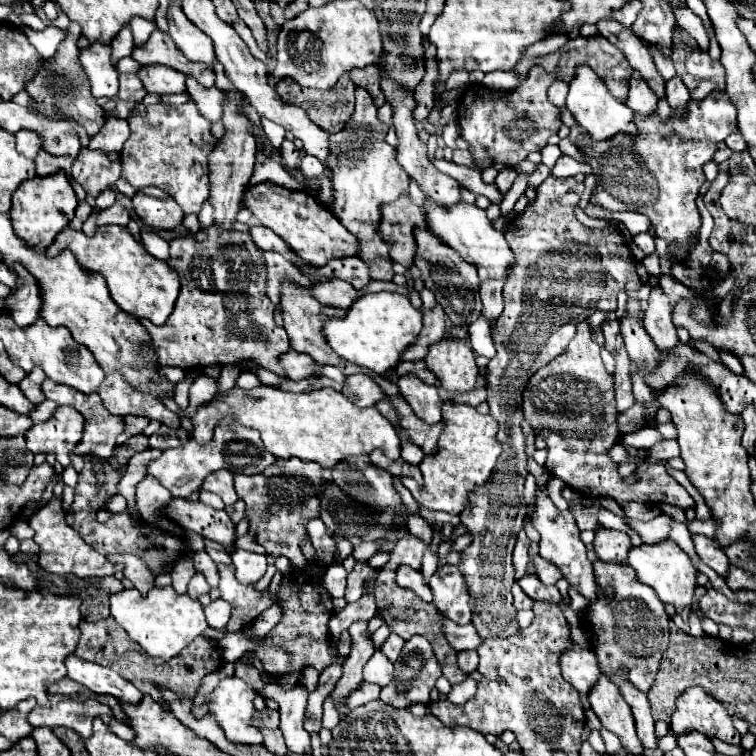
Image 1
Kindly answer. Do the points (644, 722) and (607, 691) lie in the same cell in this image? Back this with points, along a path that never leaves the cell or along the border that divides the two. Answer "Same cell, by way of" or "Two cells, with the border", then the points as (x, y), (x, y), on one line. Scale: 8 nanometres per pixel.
Two cells, with the border (608, 675), (609, 680), (617, 684), (623, 698), (625, 698), (632, 710), (636, 733), (642, 742), (642, 749), (645, 752)

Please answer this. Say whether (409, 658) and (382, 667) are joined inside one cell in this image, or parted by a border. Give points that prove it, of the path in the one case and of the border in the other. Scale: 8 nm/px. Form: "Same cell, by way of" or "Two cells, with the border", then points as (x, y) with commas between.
Two cells, with the border (382, 687), (388, 686), (393, 681), (394, 661)

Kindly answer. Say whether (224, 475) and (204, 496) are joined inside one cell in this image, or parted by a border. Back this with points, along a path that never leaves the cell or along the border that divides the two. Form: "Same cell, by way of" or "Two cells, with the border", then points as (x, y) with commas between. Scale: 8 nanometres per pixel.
Two cells, with the border (201, 489), (219, 495), (226, 505)

